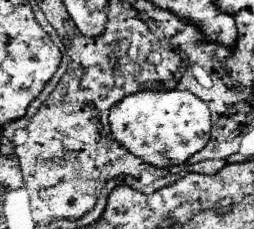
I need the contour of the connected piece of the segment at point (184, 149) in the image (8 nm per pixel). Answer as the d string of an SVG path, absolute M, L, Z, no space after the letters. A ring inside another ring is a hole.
M138 91L122 101L118 105L112 105L109 114L110 131L112 138L122 147L126 143L126 149L140 157L142 161L154 165L154 167L172 167L184 163L192 153L206 147L210 141L210 109L208 105L192 95L190 91ZM150 107L154 111L162 111L160 115L150 115Z

